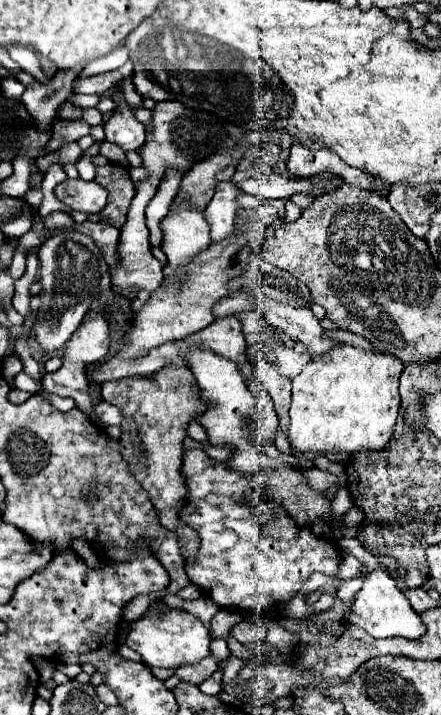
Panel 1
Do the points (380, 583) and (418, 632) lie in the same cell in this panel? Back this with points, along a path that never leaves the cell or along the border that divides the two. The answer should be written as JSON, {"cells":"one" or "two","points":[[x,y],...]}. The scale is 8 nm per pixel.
{"cells":"one","points":[[402,611]]}

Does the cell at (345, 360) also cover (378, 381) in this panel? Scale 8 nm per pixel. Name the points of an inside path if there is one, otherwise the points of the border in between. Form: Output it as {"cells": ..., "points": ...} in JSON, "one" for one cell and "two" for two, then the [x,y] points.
{"cells":"one","points":[[355,382]]}

